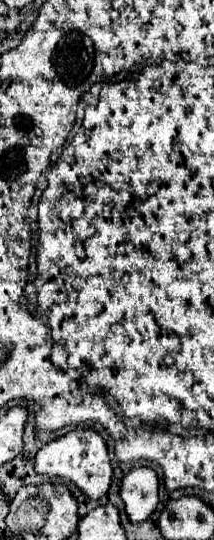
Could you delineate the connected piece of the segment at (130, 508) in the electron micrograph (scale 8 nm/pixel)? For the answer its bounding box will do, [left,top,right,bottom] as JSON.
[120,468,158,522]

